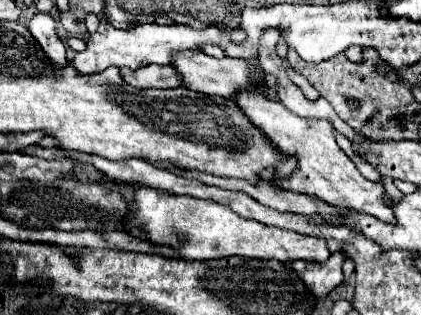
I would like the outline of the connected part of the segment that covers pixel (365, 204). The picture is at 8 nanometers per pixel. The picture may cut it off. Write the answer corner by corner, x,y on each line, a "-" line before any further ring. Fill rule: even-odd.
243,91
237,95
237,105
249,115
251,123
261,127
265,135
271,139
273,145
277,145
279,151
287,155
297,155
299,167
289,177
289,181
283,181
285,189
291,189
295,193
305,193
323,199
325,203
339,207
339,209
355,209
367,215
373,215
385,223
395,223
393,211
383,203
383,183
367,181
355,163
343,153
343,149
335,141
335,127
325,119
303,119
287,111
279,101
271,101
259,91

